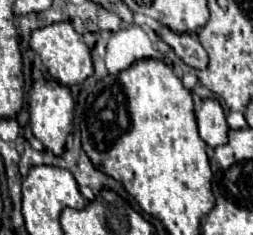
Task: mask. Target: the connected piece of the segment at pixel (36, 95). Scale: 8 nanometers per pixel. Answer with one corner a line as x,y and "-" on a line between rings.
38,78
29,94
28,112
30,119
28,125
32,128
32,134
54,156
62,156
66,138
68,138
68,134
72,130
72,120
74,120
74,102
72,102
70,90
66,86
62,86
62,84
58,84
56,80

